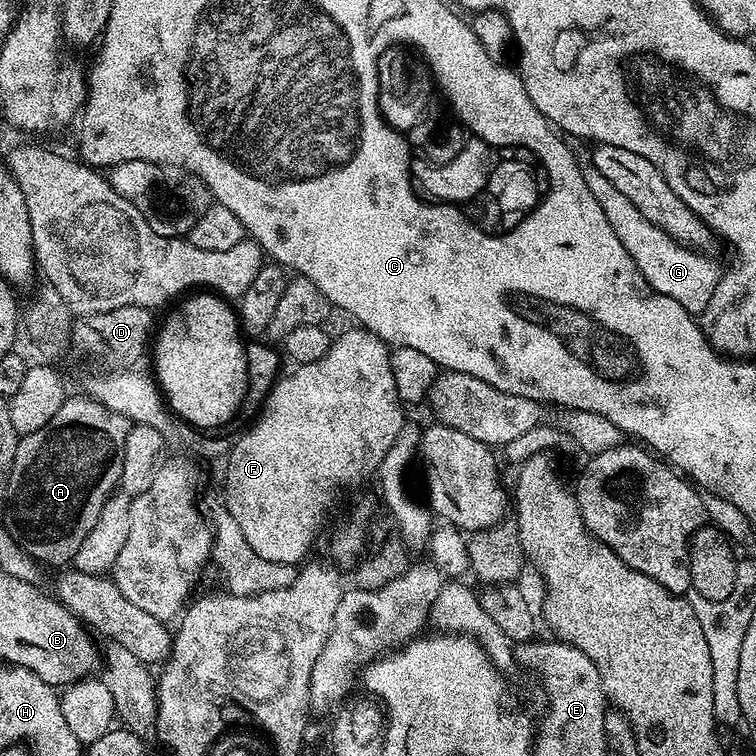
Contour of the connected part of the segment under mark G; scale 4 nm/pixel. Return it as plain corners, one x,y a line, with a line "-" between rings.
589,167
584,177
586,186
590,186
590,194
594,194
598,206
602,206
602,214
606,214
606,222
610,222
610,230
618,234
618,242
622,242
622,246
626,246
626,254
634,258
634,266
638,266
644,283
648,284
653,292
666,294
666,298
674,298
674,302
679,302
686,311
703,314
720,280
721,269
716,269
704,257
707,255
703,251
679,244
677,240
670,238
670,234
666,234
666,230
658,230
654,222
646,222
646,218
642,218
638,211
638,206
634,206
634,202
630,202
630,198
626,198
622,190
602,178
596,168

